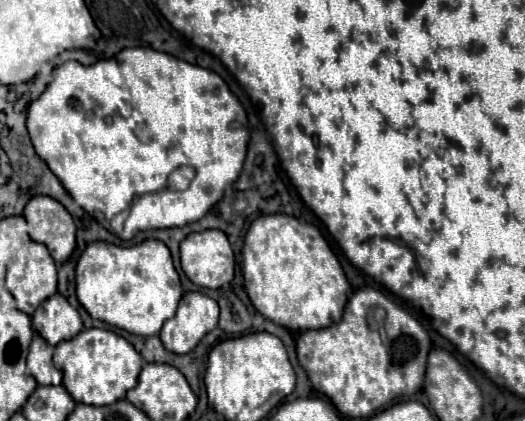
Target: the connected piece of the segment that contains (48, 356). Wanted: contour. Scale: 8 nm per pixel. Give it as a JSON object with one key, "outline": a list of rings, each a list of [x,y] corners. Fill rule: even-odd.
{"outline":[[[34,336],[28,352],[26,372],[36,378],[38,384],[62,384],[62,372],[52,364],[54,346],[50,346],[44,338]]]}

